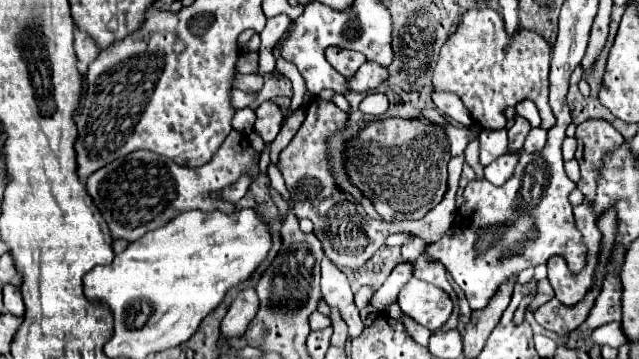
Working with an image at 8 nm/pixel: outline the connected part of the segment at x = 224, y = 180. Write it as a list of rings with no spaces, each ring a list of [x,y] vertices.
[[[231,130],[231,134],[215,152],[211,162],[201,168],[183,168],[171,162],[169,158],[139,150],[93,172],[87,178],[85,188],[87,194],[95,200],[95,206],[99,208],[101,216],[105,218],[113,240],[123,238],[127,242],[135,242],[143,234],[165,226],[181,212],[207,212],[207,200],[211,192],[229,186],[241,176],[241,172],[253,174],[253,168],[259,166],[257,162],[259,160],[255,156],[255,150],[247,142],[247,136],[237,130]]]

